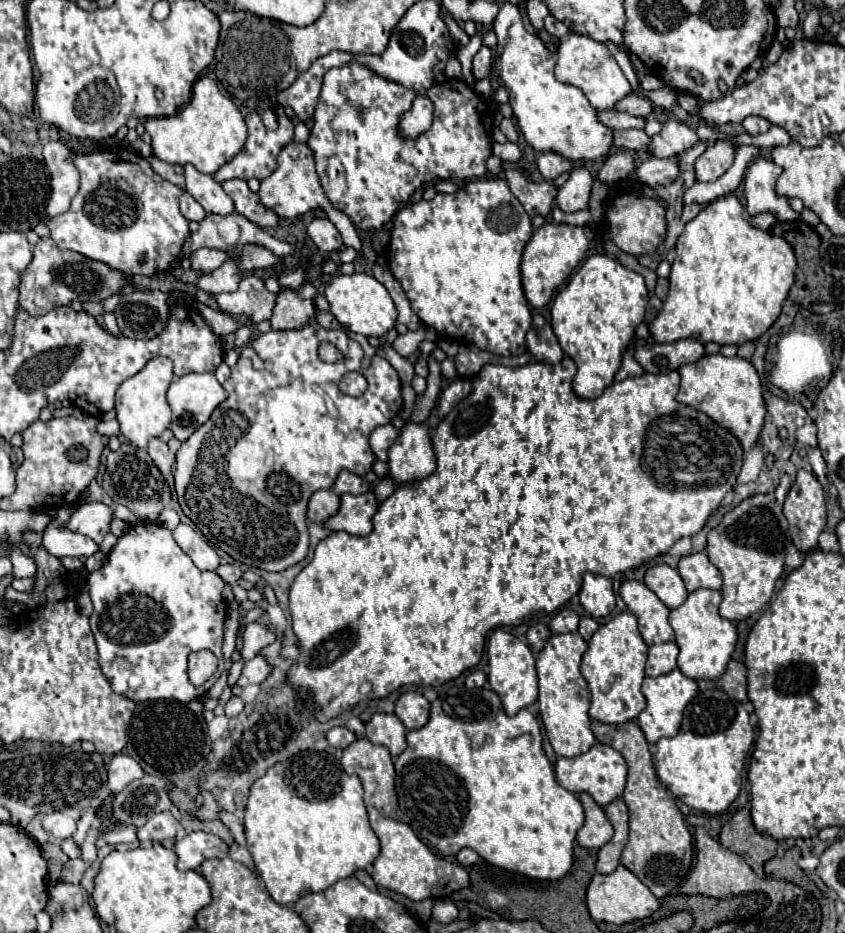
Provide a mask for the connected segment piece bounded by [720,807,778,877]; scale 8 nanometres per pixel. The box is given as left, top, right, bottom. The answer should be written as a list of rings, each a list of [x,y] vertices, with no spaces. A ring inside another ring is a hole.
[[[738,811],[720,831],[720,843],[730,851],[744,857],[758,877],[764,877],[764,863],[776,855],[776,841],[758,833],[752,825],[750,811]]]

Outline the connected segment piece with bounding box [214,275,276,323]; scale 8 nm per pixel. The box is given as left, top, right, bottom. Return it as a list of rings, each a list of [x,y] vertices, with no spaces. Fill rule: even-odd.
[[[244,275],[238,291],[218,293],[214,295],[214,299],[224,313],[250,315],[252,321],[260,323],[264,319],[270,319],[276,303],[276,293],[270,293],[264,287],[264,281],[256,275]]]

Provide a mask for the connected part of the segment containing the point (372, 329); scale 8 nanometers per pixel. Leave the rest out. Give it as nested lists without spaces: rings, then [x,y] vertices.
[[[338,273],[330,279],[330,283],[326,283],[324,295],[326,295],[326,299],[330,303],[330,311],[336,315],[338,323],[348,325],[350,331],[354,331],[354,333],[362,333],[366,337],[368,335],[382,337],[396,323],[398,311],[392,303],[392,297],[388,295],[386,287],[368,273],[354,273],[354,275]]]

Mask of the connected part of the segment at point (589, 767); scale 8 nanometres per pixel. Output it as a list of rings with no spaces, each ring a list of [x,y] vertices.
[[[596,743],[584,755],[578,755],[578,757],[560,757],[556,761],[556,765],[554,765],[554,775],[556,775],[556,781],[564,789],[568,789],[572,793],[586,791],[586,793],[590,793],[594,797],[594,801],[598,805],[608,805],[610,801],[618,799],[624,793],[624,785],[626,785],[626,761],[610,745]]]

